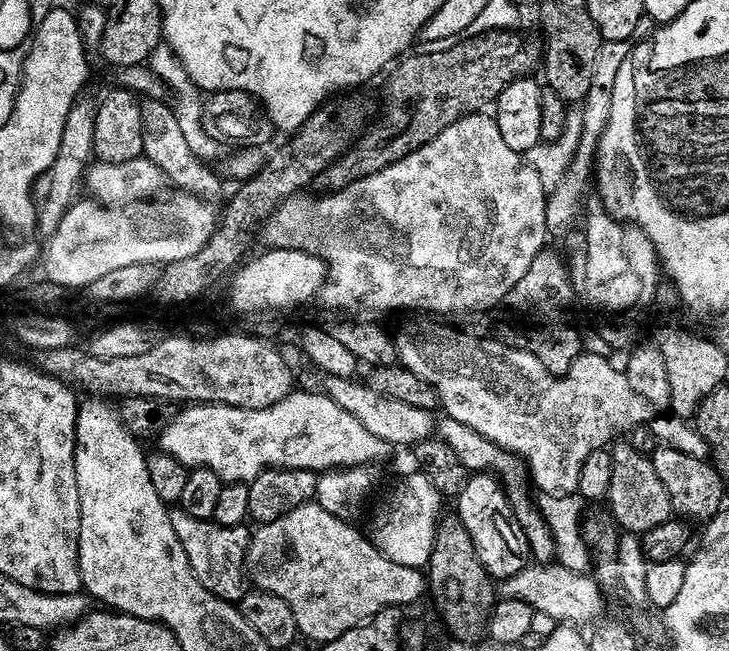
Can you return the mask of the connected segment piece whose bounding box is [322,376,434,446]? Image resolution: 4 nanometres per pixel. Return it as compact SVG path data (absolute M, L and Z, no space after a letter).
M324 376L322 382L322 391L324 395L330 397L342 410L354 414L370 434L374 434L379 440L383 440L389 446L395 444L405 444L411 446L418 440L427 440L433 435L434 420L432 424L433 413L426 408L410 406L401 400L387 400L382 394L370 390L367 383L360 382L355 384L355 379L346 376Z

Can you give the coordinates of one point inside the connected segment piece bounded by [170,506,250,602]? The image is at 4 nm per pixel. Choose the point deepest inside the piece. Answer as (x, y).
(217, 554)

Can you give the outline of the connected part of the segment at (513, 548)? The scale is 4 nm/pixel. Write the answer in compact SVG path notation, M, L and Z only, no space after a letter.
M472 474L465 479L464 487L460 489L460 495L455 497L454 511L460 516L462 524L470 534L470 542L473 543L474 554L478 562L485 568L487 575L497 581L502 581L508 576L516 575L526 565L530 556L528 539L524 536L524 528L518 522L516 511L508 500L505 485L497 477L491 474Z

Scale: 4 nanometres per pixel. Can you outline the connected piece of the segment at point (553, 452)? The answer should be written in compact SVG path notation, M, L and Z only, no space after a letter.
M430 316L412 319L416 320L402 325L394 336L394 352L400 367L418 374L418 378L435 388L439 403L442 408L444 404L448 411L445 413L451 419L520 457L526 465L527 475L536 479L537 486L541 488L539 491L545 496L573 495L579 486L581 465L592 451L603 449L615 432L624 434L633 428L648 426L652 419L652 432L660 439L657 441L671 442L676 432L680 432L683 417L658 414L657 409L642 398L642 394L634 394L634 386L630 386L627 375L621 369L619 372L612 368L607 376L604 367L608 360L596 352L585 351L572 363L568 372L555 376L542 366L542 362L538 362L538 358L534 358L534 354L513 348L499 337L479 336L476 332L456 328L449 321Z

